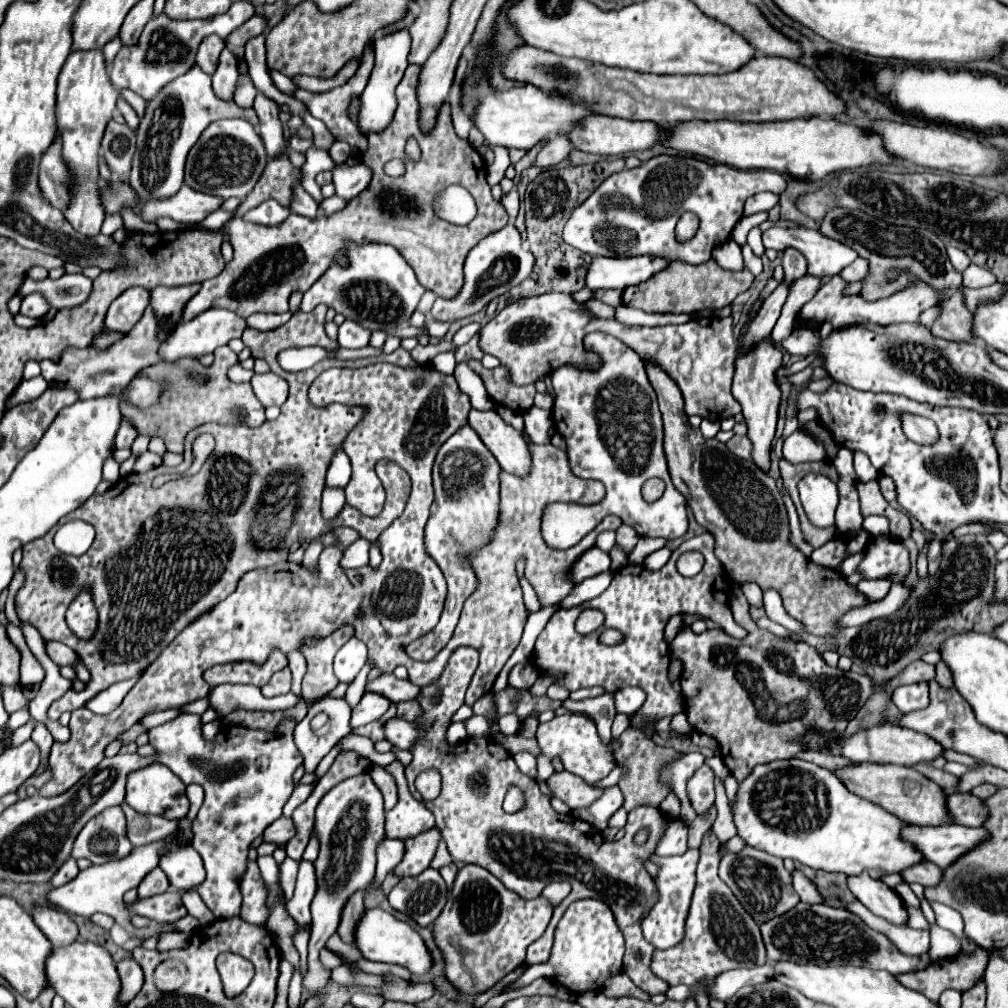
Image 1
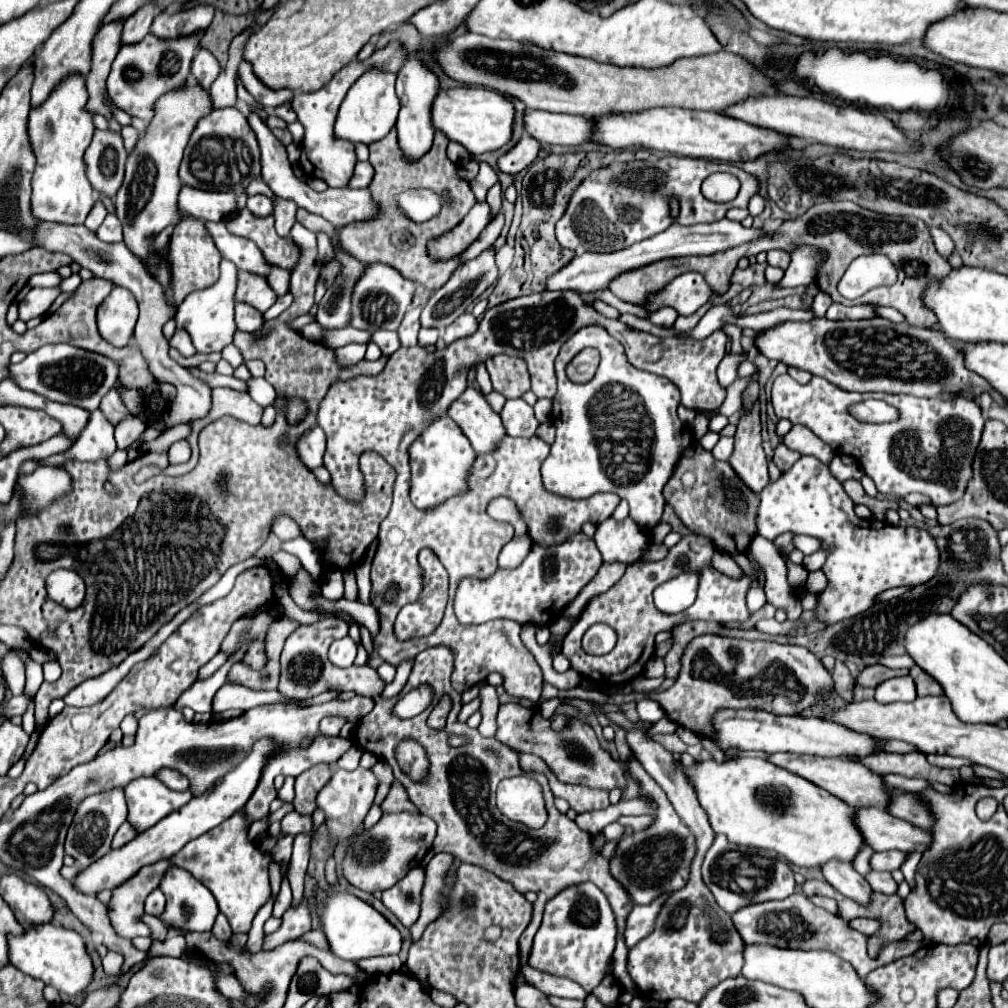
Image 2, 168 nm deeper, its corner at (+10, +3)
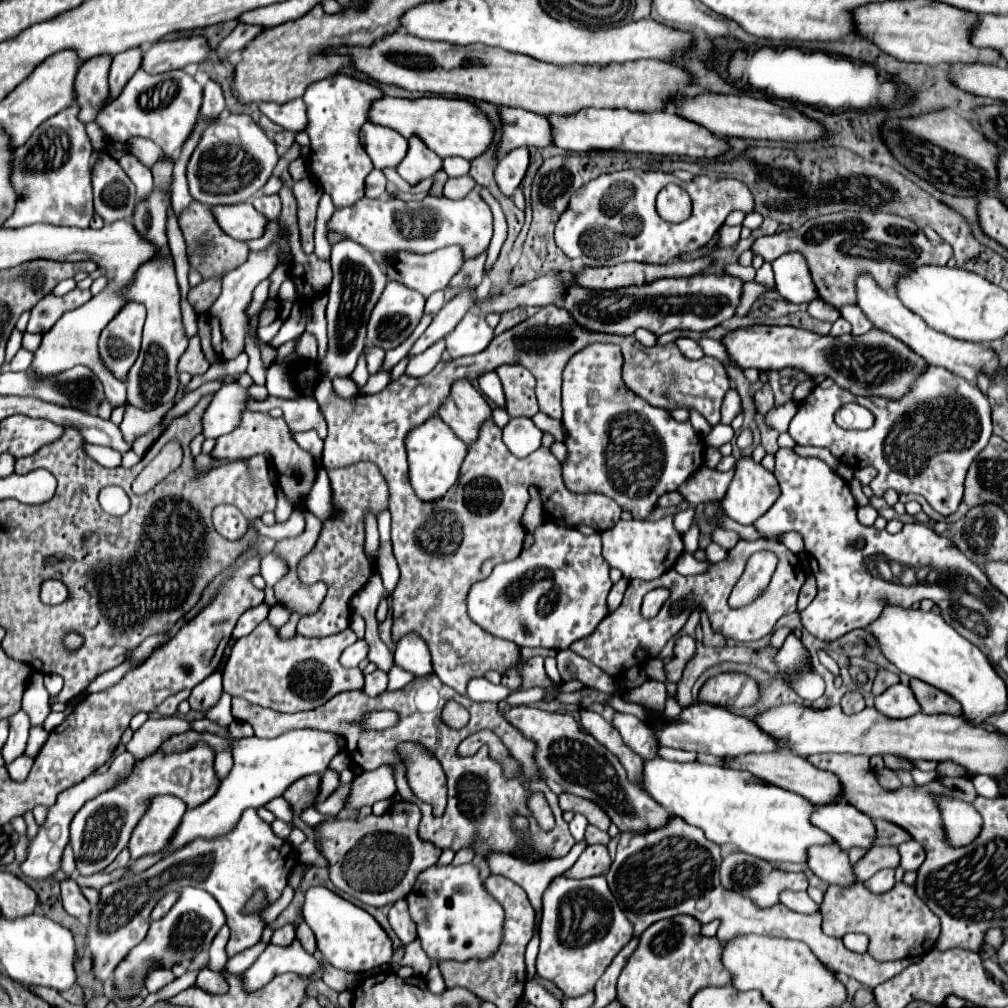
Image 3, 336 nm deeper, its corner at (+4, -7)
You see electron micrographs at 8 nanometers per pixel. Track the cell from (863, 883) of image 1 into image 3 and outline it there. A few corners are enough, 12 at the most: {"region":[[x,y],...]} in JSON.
{"region":[[838,844],[808,848],[808,868],[824,882],[858,882]]}

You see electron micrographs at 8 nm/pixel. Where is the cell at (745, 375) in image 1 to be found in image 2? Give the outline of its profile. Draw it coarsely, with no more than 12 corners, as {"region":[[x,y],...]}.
{"region":[[758,402],[740,418],[728,458],[756,494],[770,482]]}

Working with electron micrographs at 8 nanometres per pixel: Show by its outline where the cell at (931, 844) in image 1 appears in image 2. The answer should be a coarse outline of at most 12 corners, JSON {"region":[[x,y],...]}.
{"region":[[882,808],[854,810],[876,852],[924,852],[930,832]]}

